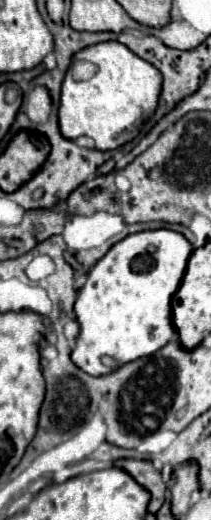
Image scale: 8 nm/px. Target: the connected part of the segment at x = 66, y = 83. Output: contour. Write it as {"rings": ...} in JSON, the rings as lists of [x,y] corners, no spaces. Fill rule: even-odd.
{"rings":[[[101,42],[97,46],[87,46],[75,54],[77,60],[89,60],[99,66],[97,74],[85,82],[75,82],[71,74],[65,76],[61,88],[61,106],[58,122],[63,138],[77,140],[89,136],[95,142],[95,150],[107,152],[121,148],[139,136],[141,126],[155,114],[159,106],[163,78],[161,72],[137,58],[127,46],[119,42]]]}

